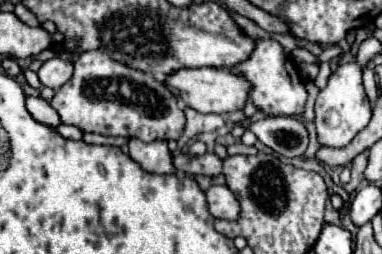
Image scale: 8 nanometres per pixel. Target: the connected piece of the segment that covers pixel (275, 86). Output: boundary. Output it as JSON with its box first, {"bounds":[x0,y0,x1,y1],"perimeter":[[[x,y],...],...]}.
{"bounds":[234,39,308,115],"perimeter":[[[258,39],[256,49],[250,55],[250,59],[236,65],[234,69],[252,83],[250,101],[254,105],[258,105],[264,113],[268,113],[268,115],[302,115],[304,113],[304,103],[308,97],[304,81],[300,79],[300,75],[296,75],[296,79],[292,77],[292,73],[298,73],[298,71],[292,65],[288,67],[288,57],[284,55],[278,41]]]}

